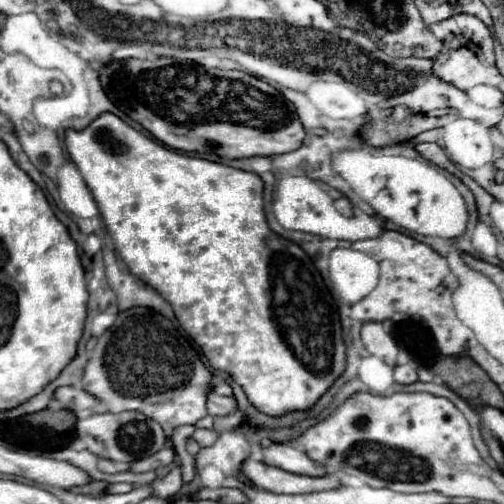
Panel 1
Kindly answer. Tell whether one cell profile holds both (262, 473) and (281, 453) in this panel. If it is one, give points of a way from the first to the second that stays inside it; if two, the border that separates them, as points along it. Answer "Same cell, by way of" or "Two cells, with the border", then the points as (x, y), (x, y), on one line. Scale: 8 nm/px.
Two cells, with the border (262, 459), (271, 466), (276, 466), (281, 468), (281, 470), (300, 474), (301, 476), (321, 477), (326, 476), (329, 472)

